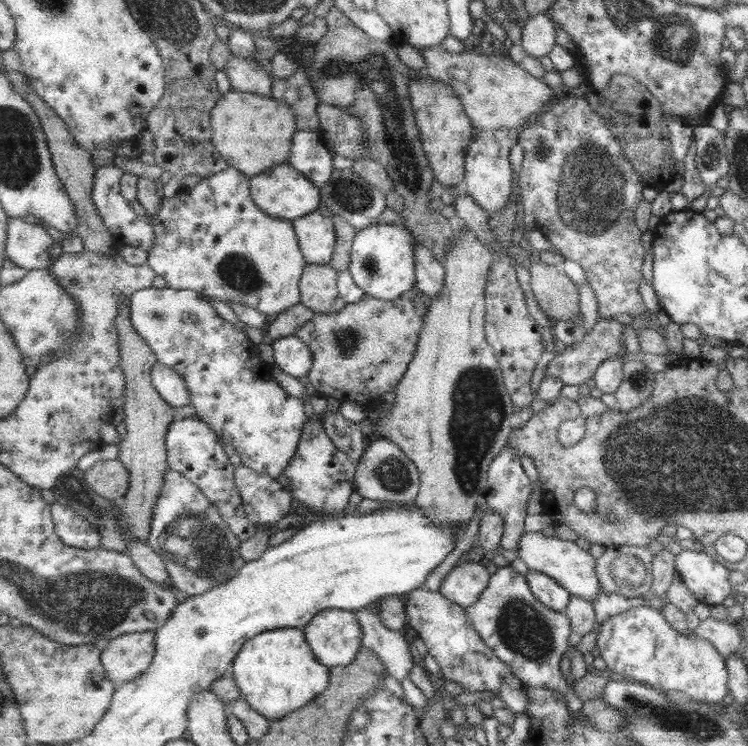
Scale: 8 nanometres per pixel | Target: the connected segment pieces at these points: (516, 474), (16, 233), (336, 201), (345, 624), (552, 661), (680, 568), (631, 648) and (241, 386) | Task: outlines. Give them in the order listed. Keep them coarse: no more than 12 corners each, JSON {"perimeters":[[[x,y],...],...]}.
{"perimeters":[[[507,445],[490,466],[485,500],[505,519],[501,548],[518,552],[533,492]],[[10,216],[8,258],[28,271],[57,254],[41,224]],[[351,169],[334,170],[321,210],[358,230],[388,207],[384,192]],[[322,611],[303,630],[330,669],[350,665],[364,630],[353,611]],[[499,567],[465,612],[525,686],[585,702],[561,676],[575,638],[525,575]],[[681,550],[676,572],[707,606],[731,592],[729,569],[714,554]],[[646,605],[605,620],[596,647],[627,680],[721,704],[726,663]],[[196,290],[130,298],[241,464],[279,478],[312,416]]]}

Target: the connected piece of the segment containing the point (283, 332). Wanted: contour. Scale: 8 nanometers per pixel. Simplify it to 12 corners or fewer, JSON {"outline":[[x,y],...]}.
{"outline":[[301,302],[271,317],[265,330],[274,341],[295,335],[314,317]]}

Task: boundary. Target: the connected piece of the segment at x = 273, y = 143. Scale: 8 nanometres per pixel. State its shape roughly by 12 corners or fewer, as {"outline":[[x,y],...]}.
{"outline":[[231,90],[214,145],[249,178],[288,163],[293,110]]}

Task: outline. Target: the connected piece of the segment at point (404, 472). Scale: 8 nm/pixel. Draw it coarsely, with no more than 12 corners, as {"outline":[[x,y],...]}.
{"outline":[[385,437],[356,466],[364,498],[413,503],[418,466]]}

